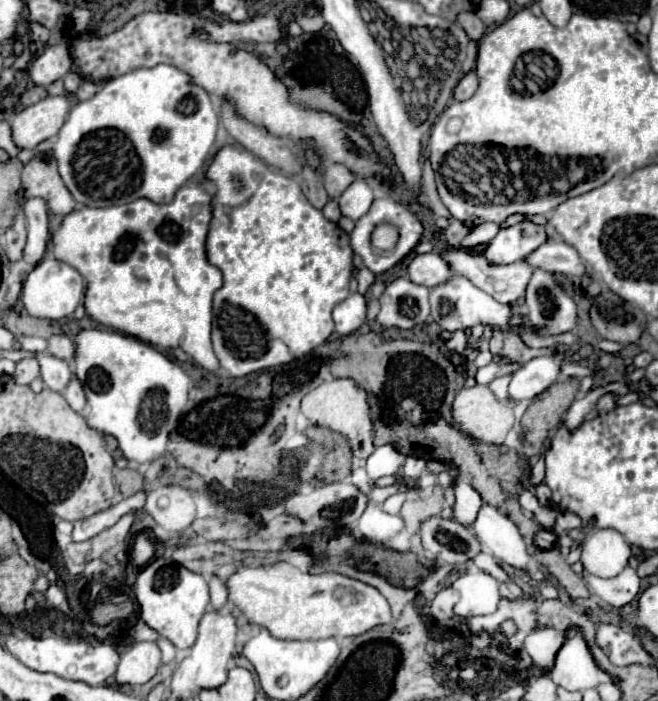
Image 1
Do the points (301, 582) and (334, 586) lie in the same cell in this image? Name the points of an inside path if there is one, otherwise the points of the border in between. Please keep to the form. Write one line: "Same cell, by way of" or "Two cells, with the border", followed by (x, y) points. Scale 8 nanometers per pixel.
Same cell, by way of (318, 580)

